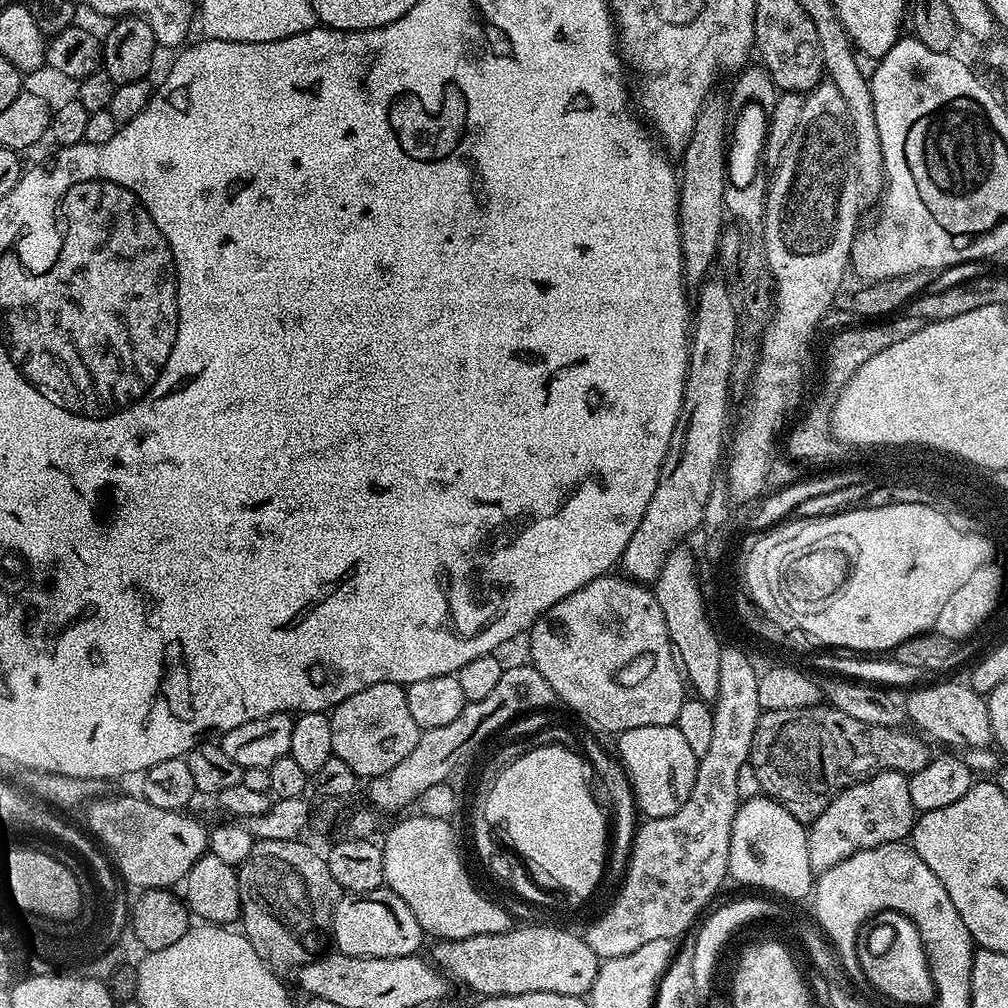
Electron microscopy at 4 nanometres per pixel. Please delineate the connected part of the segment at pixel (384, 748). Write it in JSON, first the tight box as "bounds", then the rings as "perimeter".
{"bounds":[328,682,421,778],"perimeter":[[[378,682],[374,686],[366,686],[366,690],[358,690],[358,694],[350,694],[341,704],[331,709],[328,721],[330,722],[330,742],[332,755],[342,758],[350,770],[354,770],[357,778],[371,778],[386,774],[386,770],[394,770],[420,737],[421,728],[414,722],[410,714],[410,706],[406,702],[405,685],[394,682]]]}

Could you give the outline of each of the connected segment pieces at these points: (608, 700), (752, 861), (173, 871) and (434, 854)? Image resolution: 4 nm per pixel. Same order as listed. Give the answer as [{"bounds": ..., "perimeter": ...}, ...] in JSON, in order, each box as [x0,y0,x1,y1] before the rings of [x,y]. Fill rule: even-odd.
[{"bounds":[527,574,686,734],"perimeter":[[[605,574],[594,578],[589,584],[574,590],[574,594],[562,598],[562,602],[550,606],[550,610],[542,613],[527,633],[527,640],[528,652],[532,655],[530,663],[538,670],[538,674],[542,674],[542,678],[546,678],[546,682],[552,687],[555,699],[561,700],[570,711],[577,712],[594,731],[619,734],[626,730],[634,730],[638,726],[666,726],[676,723],[678,710],[682,710],[686,699],[686,693],[684,693],[686,680],[673,649],[672,639],[666,630],[666,618],[662,618],[662,606],[658,606],[658,598],[651,587],[641,584],[638,580],[630,580],[623,574]]]},{"bounds":[728,794,814,900],"perimeter":[[[763,794],[743,801],[736,812],[730,834],[728,876],[752,888],[777,892],[788,900],[811,897],[814,873],[810,866],[808,828],[786,806]]]},{"bounds":[86,794,209,890],"perimeter":[[[105,794],[99,800],[91,801],[86,811],[88,811],[87,831],[91,833],[95,843],[107,856],[112,868],[118,873],[119,879],[123,883],[125,880],[126,883],[133,884],[136,890],[175,889],[183,881],[190,866],[194,866],[194,862],[198,862],[198,858],[208,852],[209,829],[207,827],[203,828],[198,821],[184,816],[188,814],[183,814],[181,811],[171,812],[162,810],[158,806],[150,806],[150,802],[146,802],[139,795],[111,796],[111,794]]]},{"bounds":[382,814,514,940],"perimeter":[[[413,814],[405,815],[388,832],[388,837],[382,840],[384,850],[384,882],[391,888],[410,910],[414,910],[414,918],[423,926],[429,937],[441,940],[465,940],[482,934],[502,934],[513,927],[514,920],[508,917],[508,912],[500,904],[487,900],[478,889],[472,885],[464,864],[460,861],[460,852],[456,849],[456,832],[448,820],[430,818]]]}]

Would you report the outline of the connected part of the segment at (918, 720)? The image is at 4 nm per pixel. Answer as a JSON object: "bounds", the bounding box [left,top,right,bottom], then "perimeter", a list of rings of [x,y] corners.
{"bounds":[906,683,993,750],"perimeter":[[[967,683],[932,684],[926,687],[920,686],[907,693],[906,716],[917,724],[915,727],[929,741],[949,744],[952,750],[986,748],[993,743],[988,701],[981,693],[975,692]]]}

